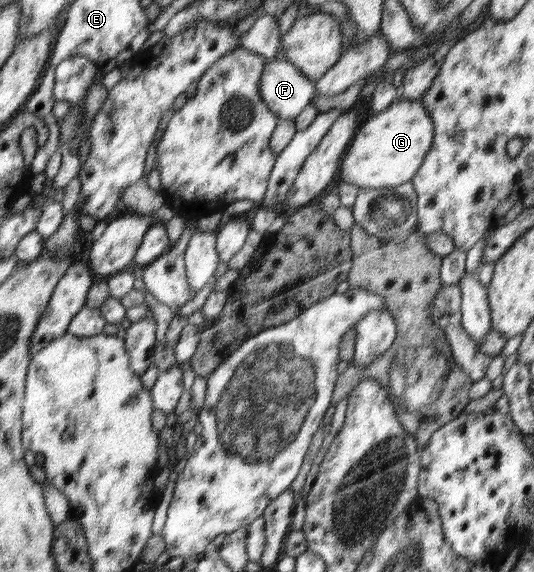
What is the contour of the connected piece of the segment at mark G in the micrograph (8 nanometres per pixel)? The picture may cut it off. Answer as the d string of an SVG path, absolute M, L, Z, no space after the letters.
M400 97L394 100L383 112L368 114L366 120L355 133L344 157L342 158L337 179L349 184L356 184L359 188L397 187L410 181L421 166L425 155L429 152L433 142L434 126L427 109L415 99Z

